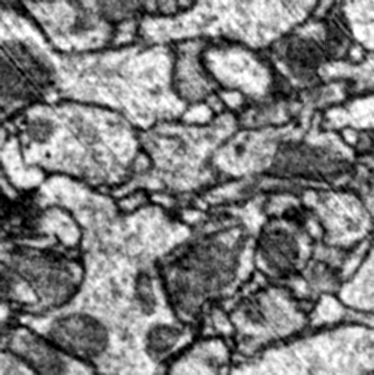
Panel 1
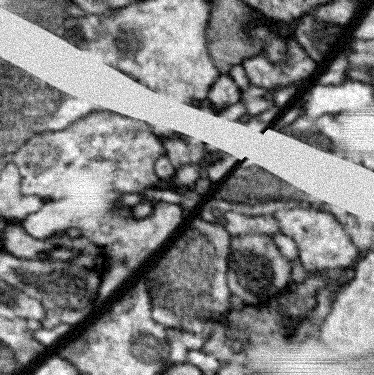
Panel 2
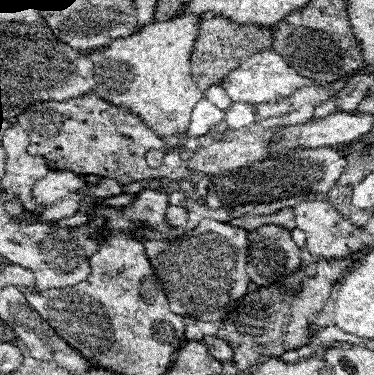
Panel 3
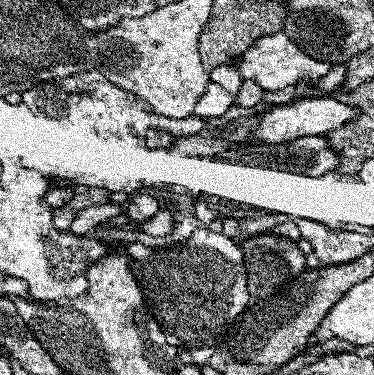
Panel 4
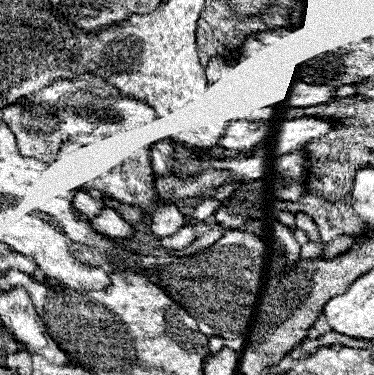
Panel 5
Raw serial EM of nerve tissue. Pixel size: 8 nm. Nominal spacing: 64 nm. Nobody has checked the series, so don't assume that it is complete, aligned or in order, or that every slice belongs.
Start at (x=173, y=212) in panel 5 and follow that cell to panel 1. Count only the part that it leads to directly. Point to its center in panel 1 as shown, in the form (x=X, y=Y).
(x=121, y=320)

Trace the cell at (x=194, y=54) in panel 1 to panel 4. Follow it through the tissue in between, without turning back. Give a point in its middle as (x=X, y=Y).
(x=237, y=23)

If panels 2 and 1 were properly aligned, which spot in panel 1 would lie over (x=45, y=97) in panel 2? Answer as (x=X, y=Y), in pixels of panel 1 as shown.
(x=40, y=81)

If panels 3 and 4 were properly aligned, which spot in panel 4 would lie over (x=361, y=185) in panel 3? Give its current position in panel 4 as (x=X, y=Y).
(x=368, y=170)

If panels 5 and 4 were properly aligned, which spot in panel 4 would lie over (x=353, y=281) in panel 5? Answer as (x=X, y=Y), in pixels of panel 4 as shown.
(x=359, y=283)

